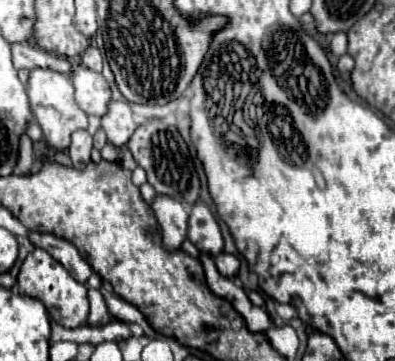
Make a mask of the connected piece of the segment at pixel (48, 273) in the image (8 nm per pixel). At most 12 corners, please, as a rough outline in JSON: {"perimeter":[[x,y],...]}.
{"perimeter":[[45,249],[23,261],[17,285],[63,327],[89,315],[87,287]]}

